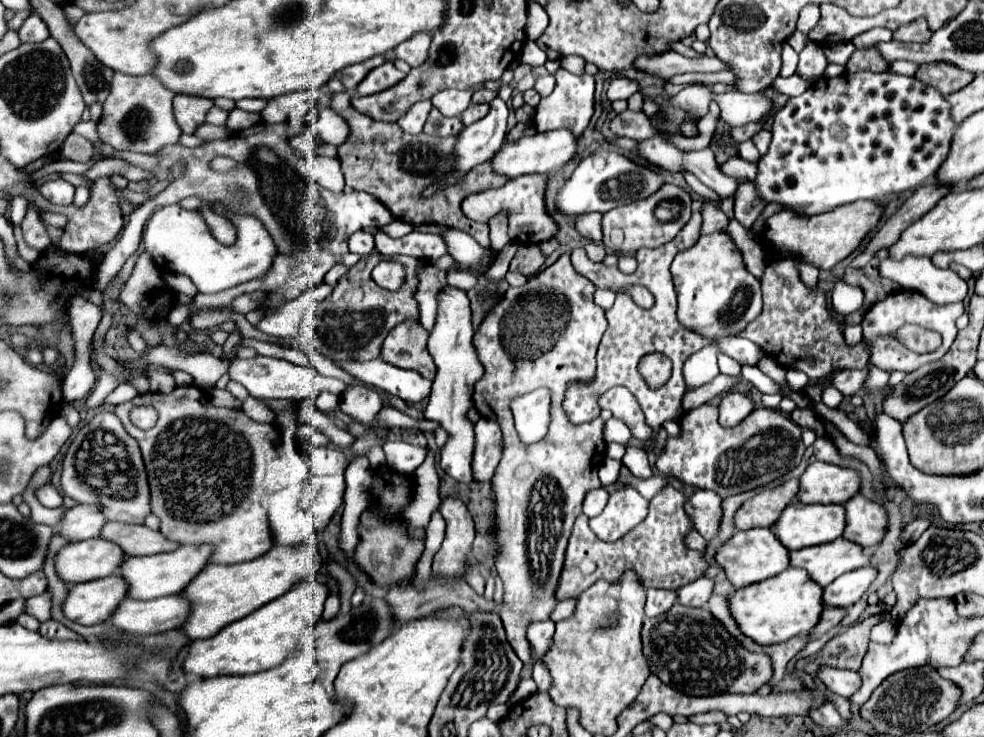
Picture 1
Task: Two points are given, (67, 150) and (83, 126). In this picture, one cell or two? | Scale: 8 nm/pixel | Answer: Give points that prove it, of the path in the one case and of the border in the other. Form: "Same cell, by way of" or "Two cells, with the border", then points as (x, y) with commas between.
Two cells, with the border (73, 132), (83, 135), (84, 137), (86, 137), (86, 139), (89, 139), (92, 142), (93, 156)

